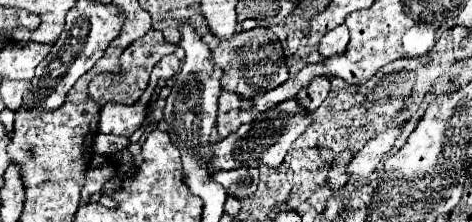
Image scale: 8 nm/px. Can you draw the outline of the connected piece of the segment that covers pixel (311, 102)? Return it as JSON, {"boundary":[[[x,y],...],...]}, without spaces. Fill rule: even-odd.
{"boundary":[[[316,77],[314,83],[310,83],[304,89],[304,107],[308,111],[314,111],[326,99],[328,89],[330,89],[330,81],[326,77]]]}

